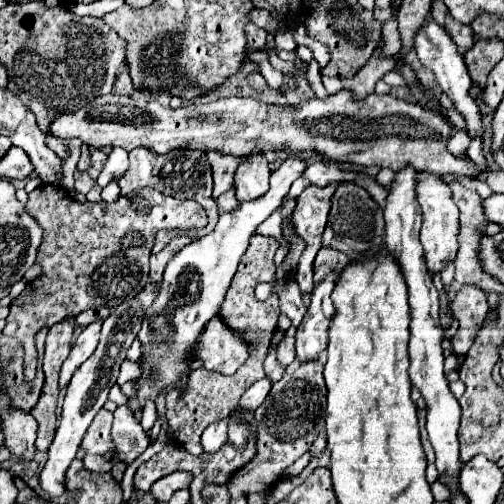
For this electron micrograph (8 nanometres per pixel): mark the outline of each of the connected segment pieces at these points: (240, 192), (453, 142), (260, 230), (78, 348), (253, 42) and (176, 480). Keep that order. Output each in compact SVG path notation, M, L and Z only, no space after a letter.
M255 154L251 158L243 158L237 174L235 174L235 186L237 186L237 198L241 202L261 198L269 190L269 162L265 154Z
M453 128L453 130L455 130L455 132L453 132L447 148L449 148L449 152L453 152L453 154L465 154L467 148L469 148L469 136L467 136L463 130L457 130L457 128Z
M279 208L273 212L260 226L257 227L256 233L263 236L276 238L279 242L282 241L281 231L282 216Z
M101 320L89 324L89 326L77 336L75 346L71 348L71 354L67 356L67 360L65 360L63 366L61 366L59 390L63 390L63 388L69 384L73 372L75 372L75 370L77 370L77 368L95 352L97 342L99 342L99 330L101 330Z
M249 22L245 28L247 28L245 30L247 32L247 46L251 50L263 50L267 44L267 32L261 30L259 26L255 26L253 22Z
M173 472L173 474L167 474L167 476L159 478L151 486L151 494L157 502L169 502L173 492L177 492L181 488L189 488L189 484L191 484L191 474L189 472Z

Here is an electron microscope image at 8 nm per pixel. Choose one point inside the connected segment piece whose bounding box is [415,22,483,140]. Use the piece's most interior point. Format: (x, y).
(435, 49)

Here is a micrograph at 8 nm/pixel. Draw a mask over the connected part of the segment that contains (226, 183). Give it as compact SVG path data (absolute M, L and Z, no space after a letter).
M207 150L205 154L207 154L211 168L213 168L213 180L215 180L213 196L217 198L225 190L229 190L229 186L233 184L233 170L237 170L237 162L241 162L241 158L237 158L237 156L229 158L229 154L227 156L217 154L215 150Z

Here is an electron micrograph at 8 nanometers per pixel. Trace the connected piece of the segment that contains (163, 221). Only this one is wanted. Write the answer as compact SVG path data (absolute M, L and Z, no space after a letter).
M41 184L29 194L27 212L43 226L43 242L37 254L43 276L27 282L23 294L11 302L11 312L3 330L3 334L23 342L27 380L35 376L35 334L41 328L51 328L89 308L115 308L135 298L149 278L149 256L155 234L161 228L189 230L207 224L207 214L197 202L177 200L153 188L141 188L131 196L121 196L113 204L79 204L61 186Z

